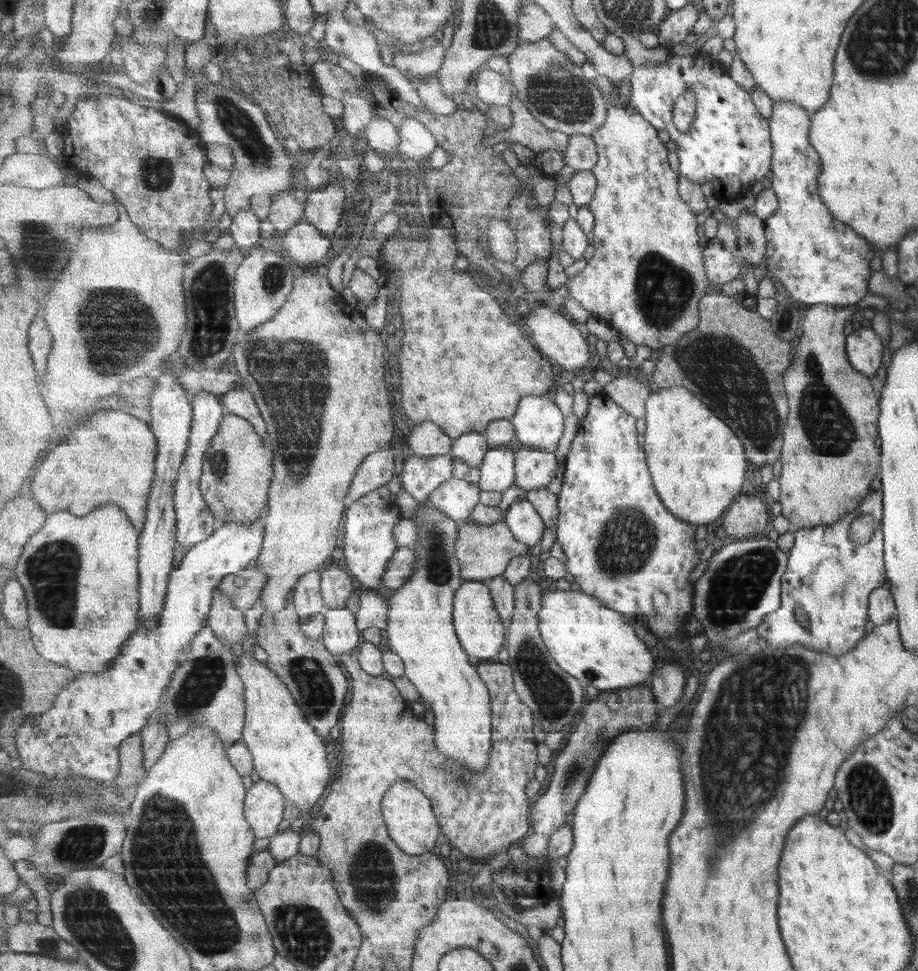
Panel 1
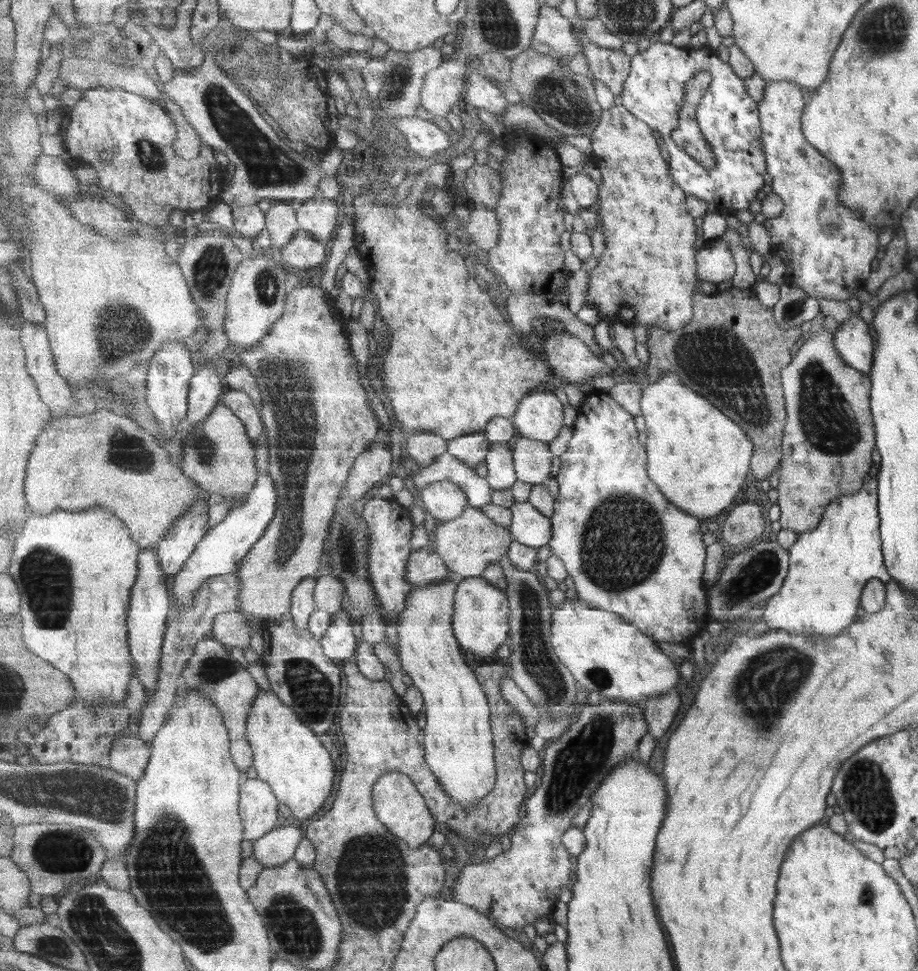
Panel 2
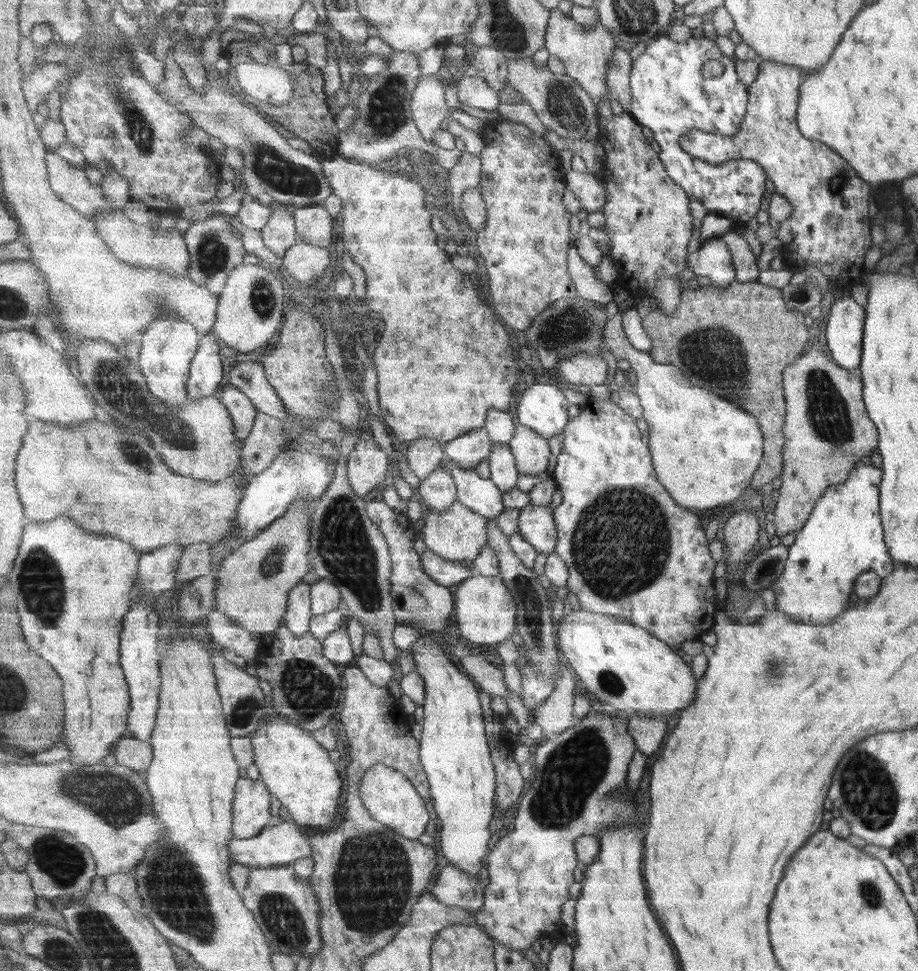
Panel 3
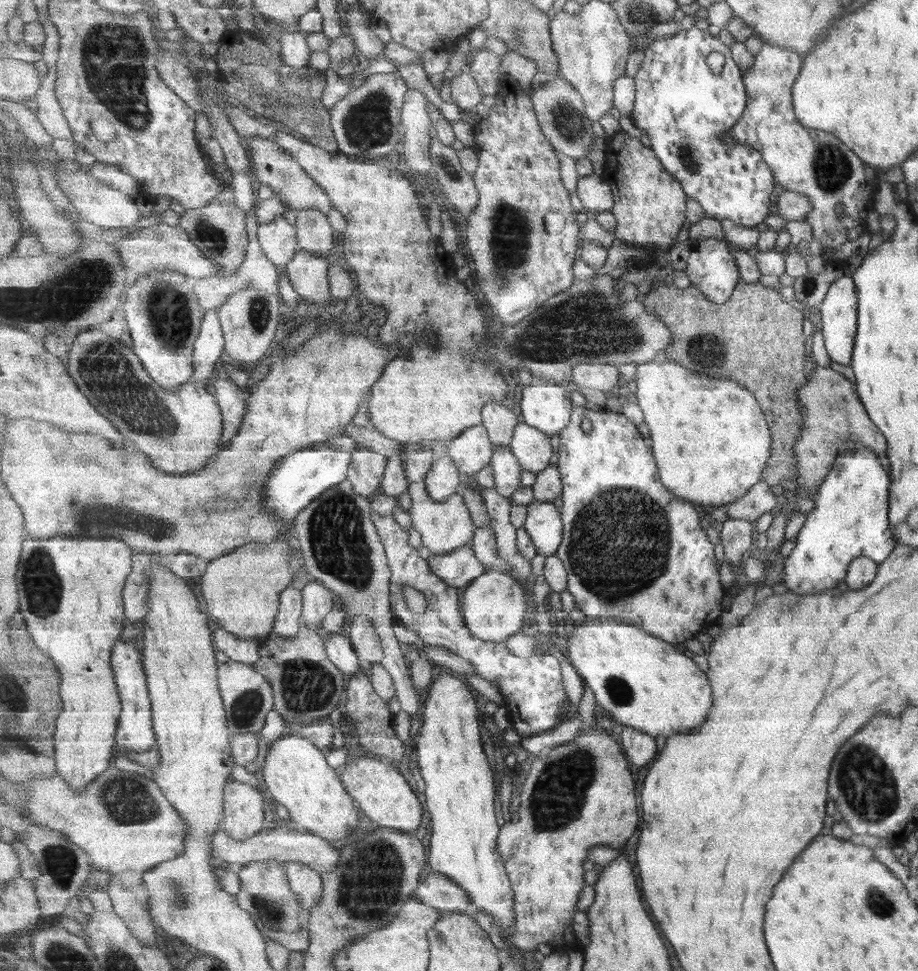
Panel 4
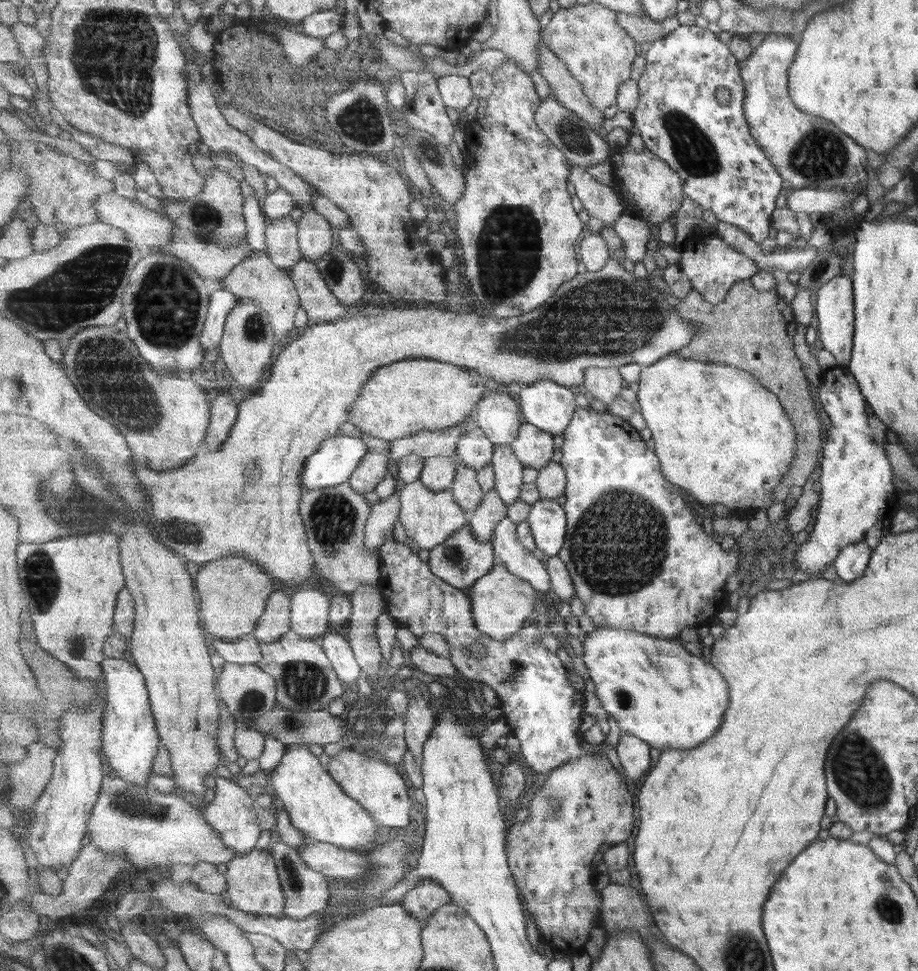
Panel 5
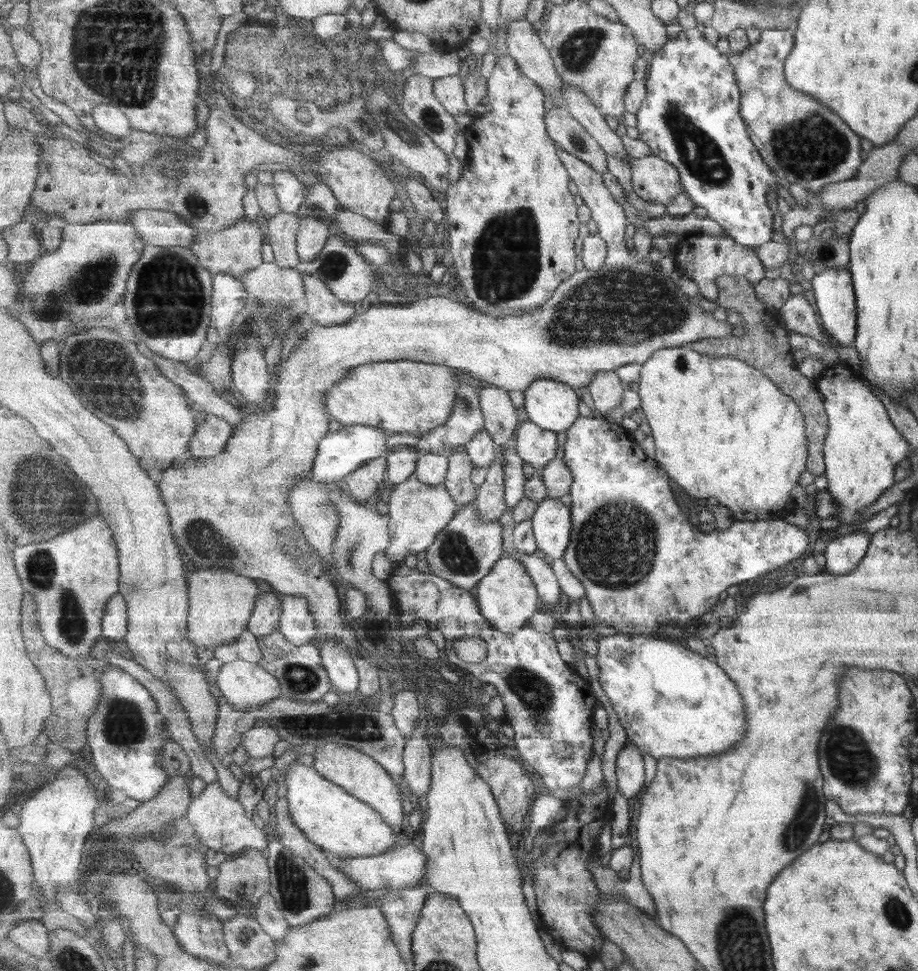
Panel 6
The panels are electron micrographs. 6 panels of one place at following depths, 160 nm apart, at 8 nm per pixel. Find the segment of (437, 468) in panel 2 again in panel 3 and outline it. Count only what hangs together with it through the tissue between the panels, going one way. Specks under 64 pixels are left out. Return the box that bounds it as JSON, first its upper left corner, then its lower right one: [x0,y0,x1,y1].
[447,462,505,519]

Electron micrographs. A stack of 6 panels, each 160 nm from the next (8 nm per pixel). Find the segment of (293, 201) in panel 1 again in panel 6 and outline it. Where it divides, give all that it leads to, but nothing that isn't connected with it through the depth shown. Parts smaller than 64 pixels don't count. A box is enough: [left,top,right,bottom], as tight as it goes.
[264,211,301,269]

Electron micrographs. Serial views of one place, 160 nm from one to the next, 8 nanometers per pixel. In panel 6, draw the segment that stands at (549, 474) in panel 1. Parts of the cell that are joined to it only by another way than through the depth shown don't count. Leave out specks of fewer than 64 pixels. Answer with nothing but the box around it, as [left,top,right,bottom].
[514,419,557,470]

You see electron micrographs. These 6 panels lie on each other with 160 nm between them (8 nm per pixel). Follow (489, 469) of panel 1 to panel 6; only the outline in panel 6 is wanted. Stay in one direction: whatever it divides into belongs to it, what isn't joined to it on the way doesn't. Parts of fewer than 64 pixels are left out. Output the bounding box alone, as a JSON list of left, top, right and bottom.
[503,444,528,511]

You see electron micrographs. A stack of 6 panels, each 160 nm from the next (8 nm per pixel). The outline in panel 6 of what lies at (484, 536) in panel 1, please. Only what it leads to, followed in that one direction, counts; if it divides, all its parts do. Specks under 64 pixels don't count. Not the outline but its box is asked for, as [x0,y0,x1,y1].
[385,475,459,566]

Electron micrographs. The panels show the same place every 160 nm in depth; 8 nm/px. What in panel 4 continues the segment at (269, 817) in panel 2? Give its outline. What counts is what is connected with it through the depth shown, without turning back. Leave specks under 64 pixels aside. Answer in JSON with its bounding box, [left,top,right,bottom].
[222,779,266,840]

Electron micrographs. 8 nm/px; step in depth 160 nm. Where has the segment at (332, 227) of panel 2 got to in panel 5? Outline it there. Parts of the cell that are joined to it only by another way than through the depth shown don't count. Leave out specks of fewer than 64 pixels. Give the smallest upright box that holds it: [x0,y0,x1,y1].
[298,208,333,261]

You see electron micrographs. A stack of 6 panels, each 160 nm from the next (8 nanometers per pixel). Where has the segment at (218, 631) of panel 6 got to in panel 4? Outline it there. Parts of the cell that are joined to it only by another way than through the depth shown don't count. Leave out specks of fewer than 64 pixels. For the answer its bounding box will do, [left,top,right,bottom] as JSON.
[201,539,297,639]

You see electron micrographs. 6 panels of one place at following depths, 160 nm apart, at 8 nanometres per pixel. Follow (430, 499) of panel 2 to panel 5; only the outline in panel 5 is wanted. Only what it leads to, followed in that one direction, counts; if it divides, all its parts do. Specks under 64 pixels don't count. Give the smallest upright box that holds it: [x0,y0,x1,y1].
[420,456,458,492]

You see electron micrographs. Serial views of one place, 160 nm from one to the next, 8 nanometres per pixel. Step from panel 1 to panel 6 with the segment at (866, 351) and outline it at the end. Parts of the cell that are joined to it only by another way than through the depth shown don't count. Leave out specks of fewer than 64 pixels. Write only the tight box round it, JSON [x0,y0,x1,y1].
[810,268,855,346]

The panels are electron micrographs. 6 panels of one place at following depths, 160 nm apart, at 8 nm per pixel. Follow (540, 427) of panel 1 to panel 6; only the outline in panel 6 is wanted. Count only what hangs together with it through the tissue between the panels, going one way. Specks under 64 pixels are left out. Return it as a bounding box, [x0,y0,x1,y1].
[525,377,579,432]

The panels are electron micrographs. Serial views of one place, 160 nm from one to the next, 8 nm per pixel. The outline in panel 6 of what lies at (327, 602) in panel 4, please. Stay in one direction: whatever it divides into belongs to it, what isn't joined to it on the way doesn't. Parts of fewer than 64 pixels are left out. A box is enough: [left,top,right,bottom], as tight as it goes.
[280,595,319,645]

